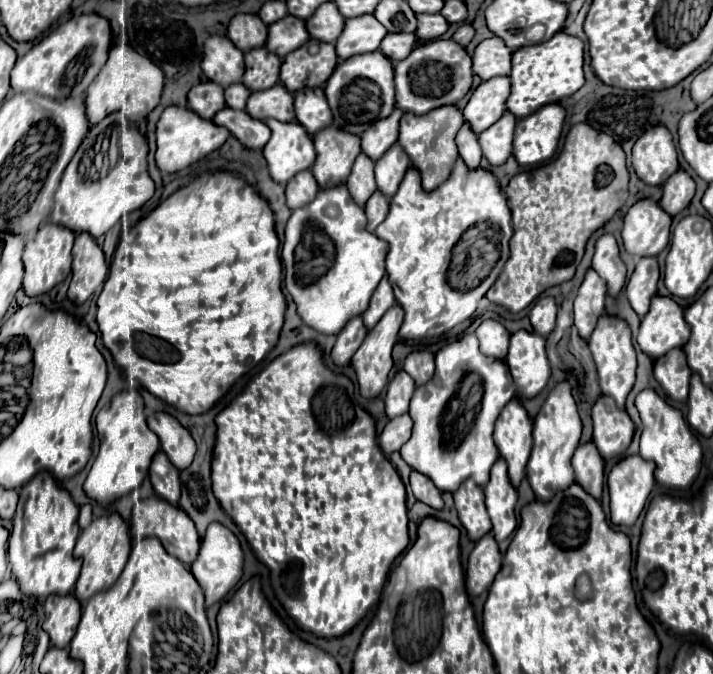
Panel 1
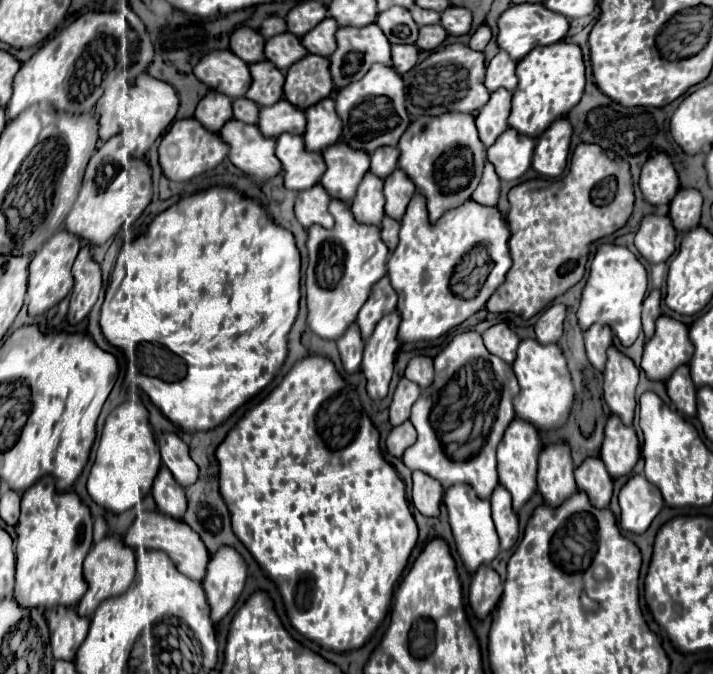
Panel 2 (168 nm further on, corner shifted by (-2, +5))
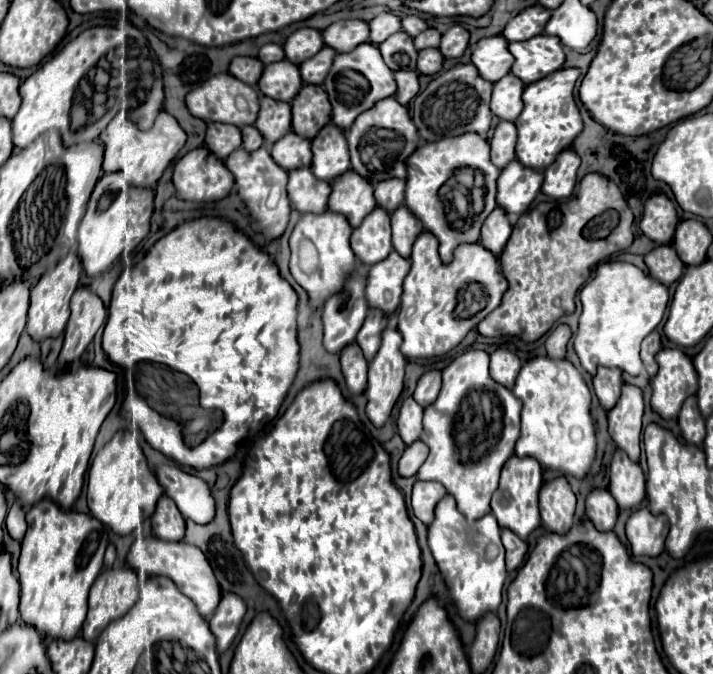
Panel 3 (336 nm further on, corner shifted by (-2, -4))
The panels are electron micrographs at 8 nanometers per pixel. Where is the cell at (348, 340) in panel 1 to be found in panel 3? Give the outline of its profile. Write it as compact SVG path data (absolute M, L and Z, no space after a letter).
M358 343L346 345L340 351L342 361L342 373L346 379L346 387L350 393L362 393L366 389L366 369L368 361L362 355L362 349Z

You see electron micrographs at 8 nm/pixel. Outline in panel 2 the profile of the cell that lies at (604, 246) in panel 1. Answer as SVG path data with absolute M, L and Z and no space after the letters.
M602 244L590 264L590 276L582 290L582 300L578 308L578 326L582 334L592 326L608 326L622 346L632 346L642 330L640 326L640 310L642 302L648 294L648 272L642 262L624 246Z

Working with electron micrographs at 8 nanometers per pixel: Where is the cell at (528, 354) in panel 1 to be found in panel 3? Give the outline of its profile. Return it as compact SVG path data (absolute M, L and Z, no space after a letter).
M534 357L522 365L512 391L522 403L522 411L520 411L522 427L520 427L520 439L516 443L516 455L536 457L542 467L558 469L562 475L584 477L594 459L596 437L594 437L594 421L590 417L590 401L592 401L590 389L584 383L582 375L576 371L576 367L566 359Z

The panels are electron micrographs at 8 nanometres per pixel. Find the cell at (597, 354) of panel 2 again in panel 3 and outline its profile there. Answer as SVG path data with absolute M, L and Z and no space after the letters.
M598 367L596 375L592 377L592 387L594 393L598 395L602 407L608 411L620 397L620 387L622 387L622 371L620 369L610 369L610 367Z

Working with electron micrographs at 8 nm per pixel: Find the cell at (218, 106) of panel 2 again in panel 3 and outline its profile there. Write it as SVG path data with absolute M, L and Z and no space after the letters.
M210 121L206 127L206 145L208 145L208 149L212 149L212 153L216 157L224 159L224 157L228 157L228 153L232 153L232 149L242 145L240 129L230 123Z

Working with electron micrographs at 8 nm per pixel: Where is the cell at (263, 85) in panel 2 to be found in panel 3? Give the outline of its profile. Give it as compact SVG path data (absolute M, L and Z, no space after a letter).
M260 95L260 111L254 125L268 143L276 141L276 137L282 137L286 131L290 131L290 119L290 103Z

